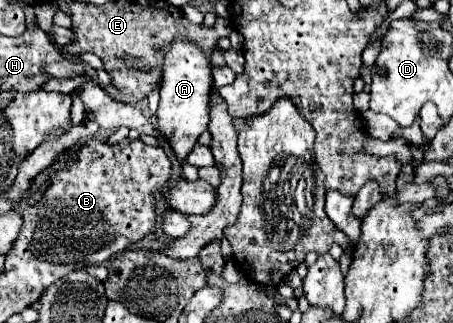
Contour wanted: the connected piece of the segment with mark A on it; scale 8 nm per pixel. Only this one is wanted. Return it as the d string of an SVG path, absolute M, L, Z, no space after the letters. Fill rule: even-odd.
M175 41L171 51L165 55L163 65L163 85L161 85L161 101L157 109L155 127L169 141L179 161L191 153L199 135L207 131L209 123L209 93L211 93L213 77L211 65L205 61L205 55L193 41Z

